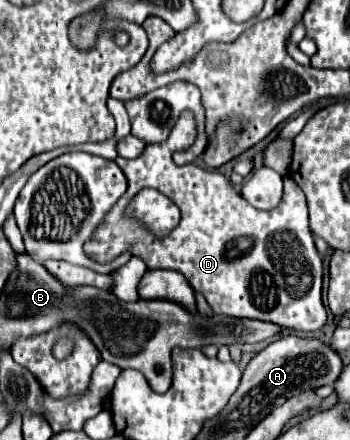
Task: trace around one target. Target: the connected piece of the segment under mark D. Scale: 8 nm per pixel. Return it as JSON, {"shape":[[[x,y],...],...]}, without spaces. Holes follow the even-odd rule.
{"shape":[[[165,143],[147,145],[143,155],[137,159],[117,157],[117,165],[123,169],[129,187],[125,195],[109,211],[103,225],[99,225],[93,237],[85,243],[87,255],[91,255],[99,263],[107,263],[115,259],[123,251],[123,247],[127,247],[131,249],[133,255],[139,255],[149,269],[173,269],[183,273],[185,279],[191,283],[191,287],[207,299],[209,307],[217,315],[269,321],[279,327],[293,329],[297,333],[319,331],[325,325],[327,315],[321,303],[323,261],[315,249],[313,235],[309,229],[305,193],[299,189],[299,185],[295,185],[295,181],[291,181],[291,177],[285,177],[285,191],[279,207],[275,207],[273,211],[259,211],[253,209],[253,205],[249,205],[243,199],[243,195],[233,187],[233,183],[219,171],[205,171],[193,163],[183,167],[175,165]],[[145,187],[161,191],[181,209],[181,223],[163,239],[155,237],[143,223],[135,219],[125,221],[125,217],[129,217],[127,215],[129,201]]]}

